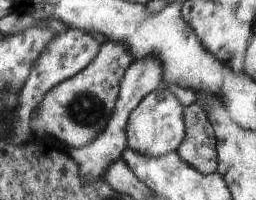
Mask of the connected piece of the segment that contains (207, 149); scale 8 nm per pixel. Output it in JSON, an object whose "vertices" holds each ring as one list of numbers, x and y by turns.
{"vertices":[[199,102,183,107,185,137,177,155,201,175,214,174,218,164,217,140,211,120]]}

